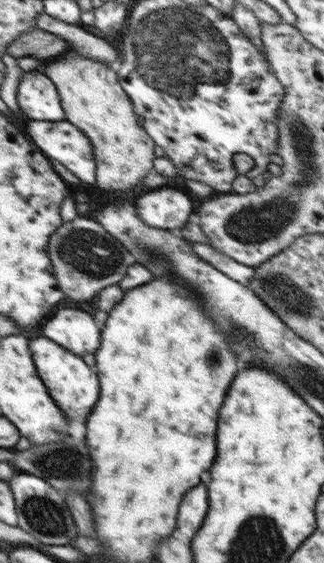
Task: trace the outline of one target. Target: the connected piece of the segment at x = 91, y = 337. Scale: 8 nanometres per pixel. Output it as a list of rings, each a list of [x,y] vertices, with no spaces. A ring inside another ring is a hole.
[[[62,309],[44,325],[44,337],[65,347],[69,352],[82,356],[85,353],[94,354],[101,342],[101,330],[96,327],[94,318],[88,312],[80,309]]]

